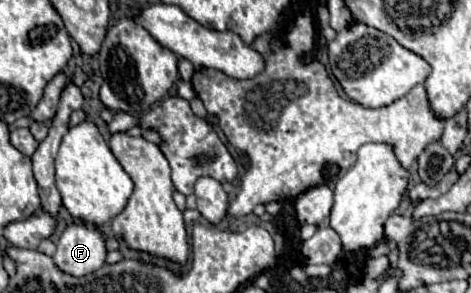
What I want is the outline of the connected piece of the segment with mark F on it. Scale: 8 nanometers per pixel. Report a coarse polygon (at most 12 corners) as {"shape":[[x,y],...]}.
{"shape":[[72,224],[52,260],[64,274],[92,274],[106,260],[98,228]]}

